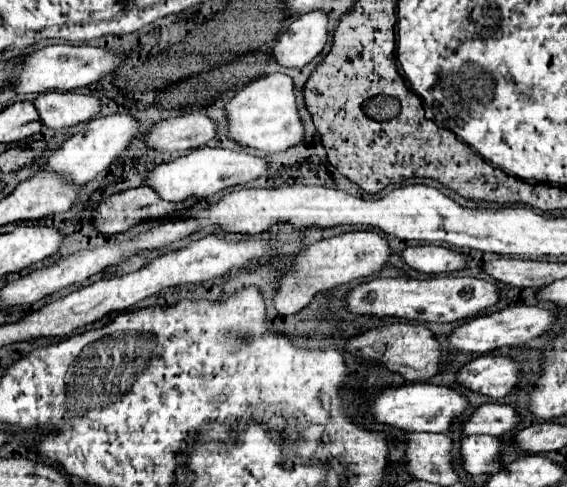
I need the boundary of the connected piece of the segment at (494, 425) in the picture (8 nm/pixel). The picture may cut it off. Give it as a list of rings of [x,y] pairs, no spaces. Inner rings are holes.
[[[482,404],[474,410],[474,414],[464,422],[464,436],[470,434],[492,434],[502,436],[514,430],[522,422],[518,410],[512,404]]]

